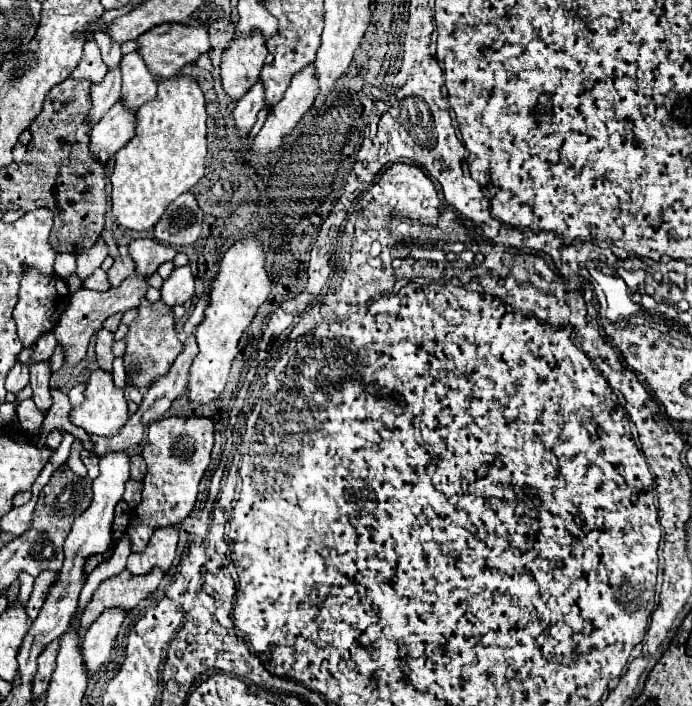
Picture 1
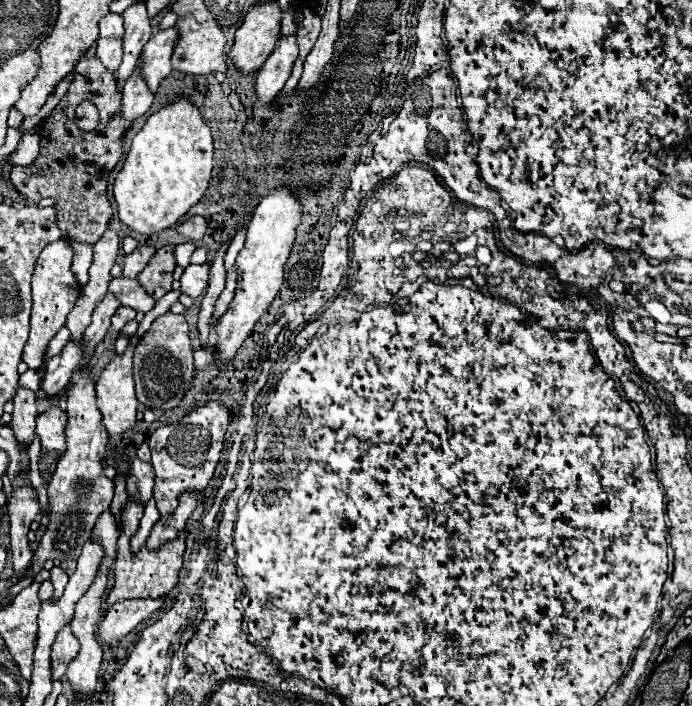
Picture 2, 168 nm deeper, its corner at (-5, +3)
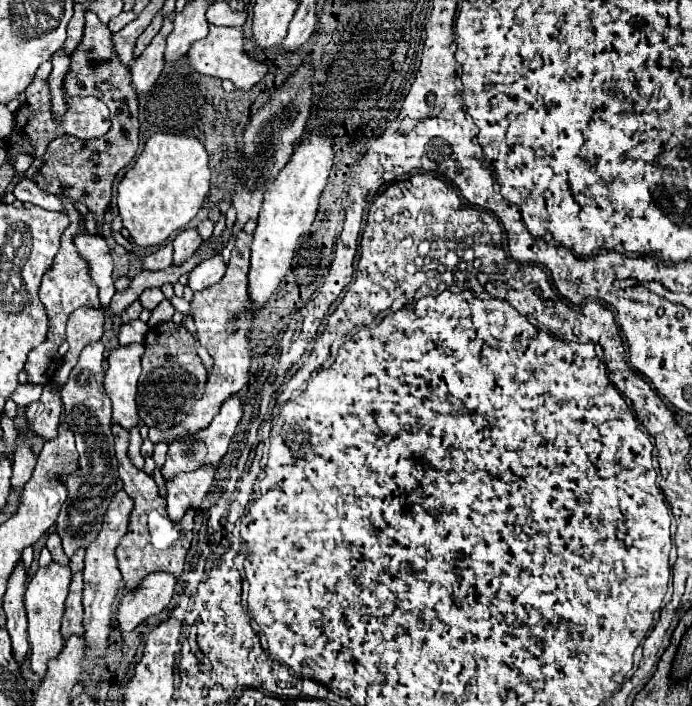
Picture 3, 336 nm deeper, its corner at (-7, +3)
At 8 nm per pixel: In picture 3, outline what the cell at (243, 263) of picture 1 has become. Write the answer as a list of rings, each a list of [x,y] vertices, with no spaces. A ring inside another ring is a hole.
[[[310,134],[308,140],[298,144],[298,148],[292,154],[292,160],[280,170],[280,176],[276,176],[276,180],[272,182],[272,188],[264,192],[258,226],[254,230],[252,258],[248,272],[248,300],[252,304],[248,314],[260,310],[284,280],[300,236],[310,230],[316,218],[318,188],[324,188],[326,184],[328,170],[332,166],[332,156],[334,156],[332,140],[320,134]]]

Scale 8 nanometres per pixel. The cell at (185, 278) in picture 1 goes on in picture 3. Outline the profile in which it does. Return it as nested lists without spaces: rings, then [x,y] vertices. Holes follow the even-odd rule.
[[[212,256],[212,258],[200,262],[200,264],[188,274],[188,278],[190,278],[190,280],[188,280],[188,286],[190,286],[194,292],[196,292],[196,290],[204,290],[204,288],[216,284],[218,280],[222,280],[224,272],[226,272],[224,260],[222,260],[220,256]]]

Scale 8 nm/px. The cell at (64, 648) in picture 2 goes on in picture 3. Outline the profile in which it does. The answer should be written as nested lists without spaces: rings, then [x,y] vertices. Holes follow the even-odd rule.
[[[82,572],[74,574],[72,576],[72,582],[70,582],[70,592],[68,592],[68,598],[66,598],[66,612],[64,612],[64,618],[62,618],[62,636],[64,640],[72,634],[76,636],[82,636],[84,634],[84,628],[82,628]]]

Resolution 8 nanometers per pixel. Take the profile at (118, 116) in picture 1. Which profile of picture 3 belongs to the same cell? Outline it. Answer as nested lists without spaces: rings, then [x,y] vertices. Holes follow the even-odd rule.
[[[168,14],[164,18],[164,24],[162,24],[160,32],[152,38],[146,52],[142,52],[130,66],[132,86],[134,86],[138,96],[146,94],[146,92],[152,92],[152,88],[154,88],[154,84],[156,84],[160,72],[162,72],[162,66],[164,66],[162,54],[164,54],[164,48],[166,48],[166,38],[172,32],[172,20],[174,20],[174,14]]]

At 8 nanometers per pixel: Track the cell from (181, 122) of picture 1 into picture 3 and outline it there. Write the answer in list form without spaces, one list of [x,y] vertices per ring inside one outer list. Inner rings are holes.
[[[156,132],[146,140],[142,154],[118,184],[120,218],[138,246],[160,246],[174,230],[186,226],[198,214],[208,190],[208,152],[200,138]]]

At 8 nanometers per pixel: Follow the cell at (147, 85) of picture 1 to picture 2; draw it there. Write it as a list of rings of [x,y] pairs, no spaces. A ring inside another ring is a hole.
[[[166,28],[160,30],[150,38],[146,48],[140,54],[140,60],[144,62],[144,80],[150,86],[150,90],[156,90],[158,84],[172,72],[170,56],[174,52],[178,40],[178,28]]]

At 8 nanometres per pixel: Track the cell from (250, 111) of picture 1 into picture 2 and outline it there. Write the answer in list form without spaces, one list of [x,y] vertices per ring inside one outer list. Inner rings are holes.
[[[296,34],[282,36],[274,52],[268,56],[268,60],[264,62],[264,66],[258,72],[256,92],[264,104],[270,102],[284,88],[286,80],[290,78],[296,58],[298,58]]]

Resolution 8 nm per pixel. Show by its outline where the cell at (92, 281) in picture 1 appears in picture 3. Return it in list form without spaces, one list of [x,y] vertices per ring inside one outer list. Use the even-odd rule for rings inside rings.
[[[150,288],[150,290],[142,292],[138,300],[140,300],[140,304],[142,304],[144,310],[154,310],[164,300],[164,294],[162,294],[160,288]]]

